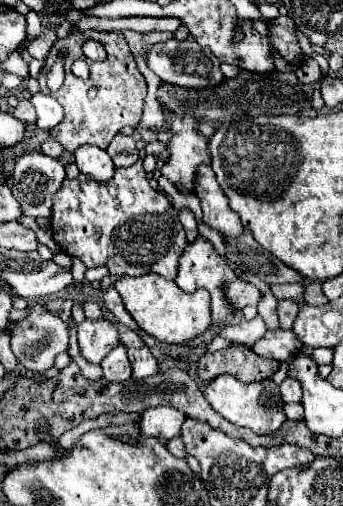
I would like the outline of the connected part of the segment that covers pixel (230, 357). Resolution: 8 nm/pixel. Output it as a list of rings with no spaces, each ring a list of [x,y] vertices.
[[[230,345],[228,349],[204,353],[198,359],[198,377],[210,383],[218,375],[232,375],[242,383],[262,381],[278,371],[278,361],[260,357],[248,345]]]

